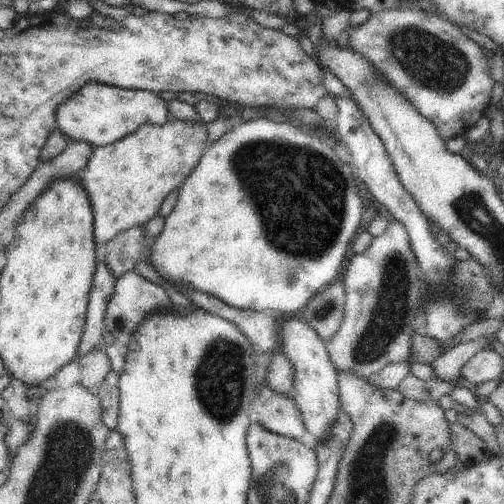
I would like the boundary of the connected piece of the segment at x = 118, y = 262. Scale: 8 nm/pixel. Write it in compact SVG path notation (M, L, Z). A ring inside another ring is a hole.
M145 225L118 233L100 248L105 265L116 280L134 270L136 262L141 260L143 250L149 246L145 239L144 227Z

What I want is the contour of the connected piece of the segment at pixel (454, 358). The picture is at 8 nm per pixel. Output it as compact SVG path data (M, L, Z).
M480 337L467 343L458 343L442 356L439 356L431 364L431 377L437 381L452 383L453 380L461 376L461 370L465 362L482 347L489 346L485 337Z

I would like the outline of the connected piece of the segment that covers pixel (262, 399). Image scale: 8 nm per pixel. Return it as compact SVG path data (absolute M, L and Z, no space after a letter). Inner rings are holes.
M264 382L258 398L252 400L252 423L262 423L264 427L279 435L300 439L306 434L302 413L296 403L267 387Z

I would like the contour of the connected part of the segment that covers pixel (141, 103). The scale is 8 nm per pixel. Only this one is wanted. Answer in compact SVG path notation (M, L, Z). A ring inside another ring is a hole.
M90 82L56 108L56 126L68 139L90 142L96 146L107 145L126 138L143 124L164 124L171 118L165 103L152 91Z

